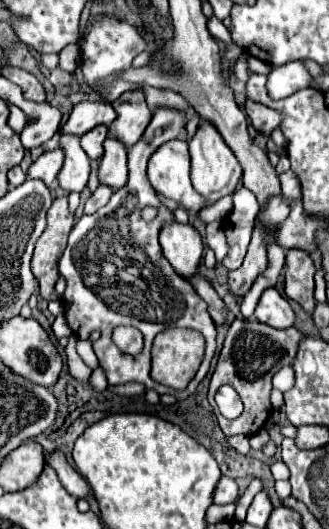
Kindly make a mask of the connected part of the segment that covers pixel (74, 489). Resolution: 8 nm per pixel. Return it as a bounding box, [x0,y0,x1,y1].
[48,452,90,500]

